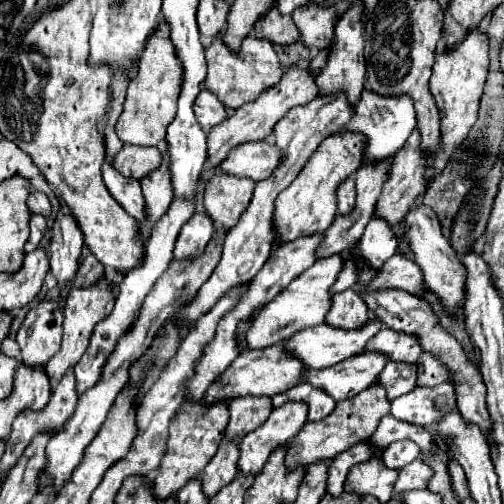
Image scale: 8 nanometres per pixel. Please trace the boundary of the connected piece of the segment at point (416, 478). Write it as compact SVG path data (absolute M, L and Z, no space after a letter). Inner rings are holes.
M414 460L412 464L398 470L394 494L402 494L406 490L420 490L428 484L430 478L432 478L432 470L422 460Z

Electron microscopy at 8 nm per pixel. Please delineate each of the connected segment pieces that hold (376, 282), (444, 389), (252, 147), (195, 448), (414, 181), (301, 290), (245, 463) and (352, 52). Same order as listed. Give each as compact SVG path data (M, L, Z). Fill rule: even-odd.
M394 254L380 270L376 270L376 276L372 278L372 284L366 288L366 292L400 288L410 294L422 296L424 294L422 284L424 284L424 278L420 268L408 256Z
M444 382L434 388L416 386L412 392L390 402L390 414L396 420L418 424L430 430L452 408L456 408L456 394L452 382Z
M266 140L244 142L228 154L220 164L220 170L236 178L252 178L258 182L266 180L282 160L284 154L278 152L276 144L268 144Z
M204 400L198 402L184 402L180 406L180 412L172 418L170 434L168 434L168 452L164 454L164 460L160 462L158 476L152 482L152 494L158 500L166 500L170 496L176 496L188 480L198 478L208 464L208 460L216 454L222 438L224 438L224 426L228 424L228 406L226 402L218 402L212 406L206 406Z
M414 130L408 138L408 142L400 148L400 152L392 158L390 170L388 170L388 180L384 182L380 200L376 204L376 218L388 220L390 226L396 226L404 220L404 216L408 214L408 208L412 208L412 204L416 204L418 196L422 196L426 192L426 180L424 180L424 156L420 152L420 132Z
M330 256L316 260L316 264L308 270L304 270L288 288L284 288L272 302L268 302L252 320L252 326L246 332L246 348L248 350L262 350L272 344L278 344L280 340L286 340L288 336L296 334L302 328L324 324L324 316L330 310L332 298L330 298L330 286L338 278L342 270L342 256Z
M286 402L280 408L274 408L268 420L246 434L240 440L240 458L238 470L244 474L260 474L268 456L278 448L286 446L296 432L306 424L308 406L304 402Z
M354 2L352 8L348 8L340 20L336 22L336 40L330 48L330 56L326 62L326 68L316 76L318 96L332 96L332 92L346 92L348 102L352 106L358 104L360 94L364 90L364 76L366 76L366 62L364 62L364 26L362 26L362 4Z

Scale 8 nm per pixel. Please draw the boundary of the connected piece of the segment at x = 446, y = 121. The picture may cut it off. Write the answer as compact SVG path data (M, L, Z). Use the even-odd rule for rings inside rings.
M472 30L464 42L456 44L454 50L450 52L440 50L436 54L434 72L430 78L430 92L440 112L442 152L450 156L450 160L452 160L454 150L464 142L472 124L478 118L478 102L482 96L486 74L488 74L488 38L480 34L478 30Z

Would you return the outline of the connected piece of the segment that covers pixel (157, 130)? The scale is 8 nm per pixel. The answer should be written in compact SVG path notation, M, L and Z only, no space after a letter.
M160 22L158 30L148 38L146 48L138 60L136 74L128 84L122 114L116 122L116 134L124 144L134 146L160 146L164 142L164 132L176 116L176 100L180 92L182 66L174 54L174 44L168 36L168 24Z

